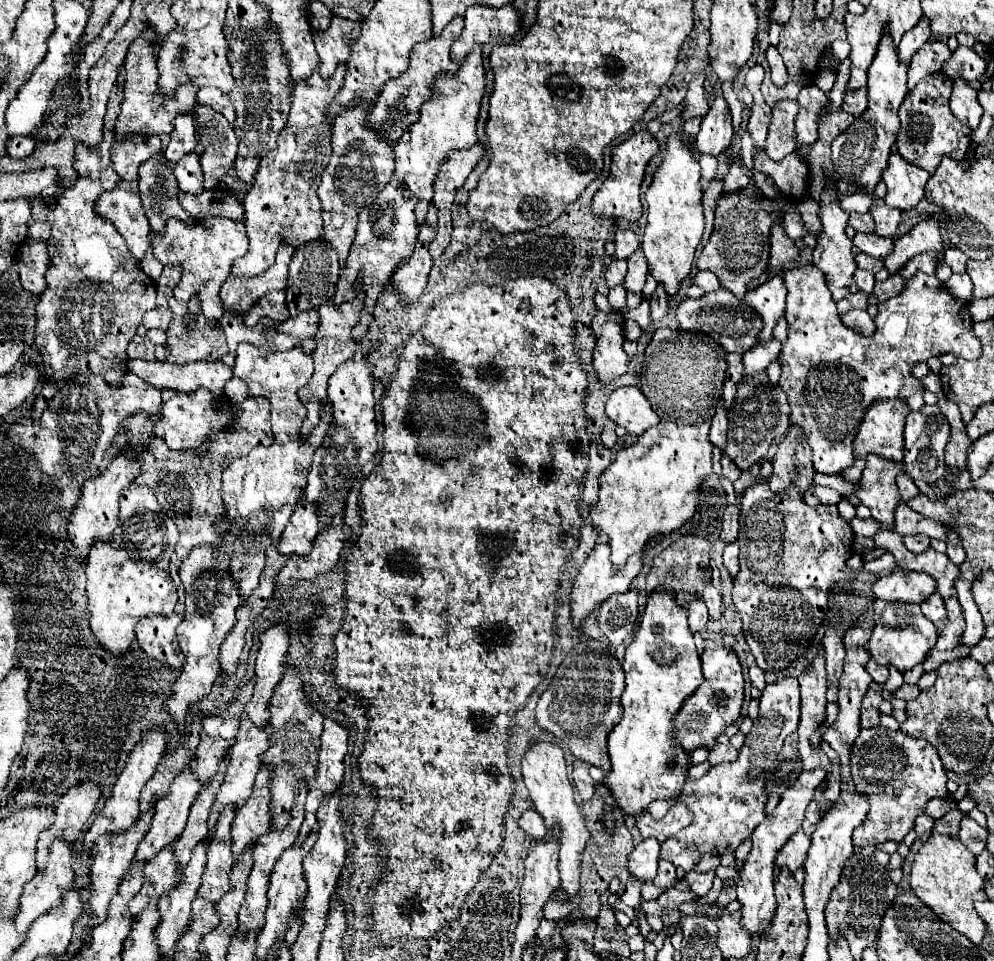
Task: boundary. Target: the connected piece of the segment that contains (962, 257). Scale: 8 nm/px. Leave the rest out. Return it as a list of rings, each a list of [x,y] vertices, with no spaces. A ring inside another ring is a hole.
[[[955,247],[945,251],[945,263],[951,267],[953,273],[965,273],[965,263],[967,263],[967,255]]]

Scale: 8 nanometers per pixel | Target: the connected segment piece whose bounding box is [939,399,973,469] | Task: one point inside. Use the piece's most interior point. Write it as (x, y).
(956, 455)

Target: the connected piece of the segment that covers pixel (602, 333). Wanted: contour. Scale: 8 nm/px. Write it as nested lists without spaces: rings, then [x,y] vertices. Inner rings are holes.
[[[597,311],[593,319],[593,331],[599,337],[593,349],[593,367],[601,383],[611,383],[613,379],[627,373],[629,357],[621,349],[623,335],[623,317],[615,311],[613,315],[605,315]]]

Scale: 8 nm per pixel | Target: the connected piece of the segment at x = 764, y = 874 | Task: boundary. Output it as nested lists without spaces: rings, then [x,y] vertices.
[[[815,769],[815,771],[803,771],[797,781],[793,785],[789,785],[779,801],[779,805],[767,815],[767,819],[755,827],[751,841],[753,847],[749,851],[747,861],[743,863],[743,867],[737,869],[739,873],[739,883],[737,883],[737,899],[741,901],[743,909],[743,929],[747,929],[749,933],[765,933],[773,911],[775,911],[775,893],[773,893],[773,861],[775,855],[783,849],[783,843],[787,843],[787,839],[797,833],[797,829],[801,827],[803,815],[805,815],[805,807],[809,805],[809,801],[813,799],[813,789],[825,779],[825,769]]]

